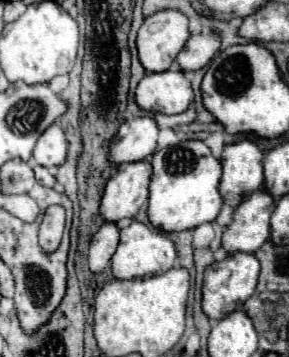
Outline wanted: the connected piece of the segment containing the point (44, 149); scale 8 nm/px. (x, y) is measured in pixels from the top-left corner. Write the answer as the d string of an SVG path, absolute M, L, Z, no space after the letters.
M54 123L36 141L36 147L32 151L32 159L42 167L62 165L66 159L66 149L68 149L68 143L66 143L64 131Z

